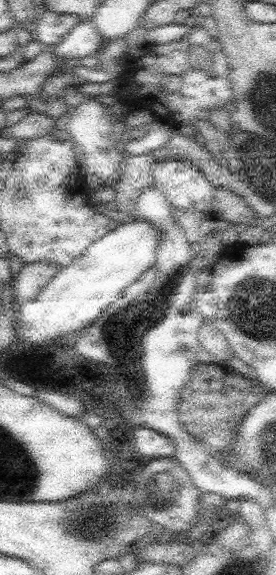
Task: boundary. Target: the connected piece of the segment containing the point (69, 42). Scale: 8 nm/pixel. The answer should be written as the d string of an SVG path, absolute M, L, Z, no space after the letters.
M86 18L82 20L78 26L74 26L74 30L70 30L60 44L56 46L48 46L46 52L54 52L58 58L84 58L84 56L94 56L100 48L100 42L104 42L106 46L106 40L100 38L98 34L98 28L94 24L92 18Z

